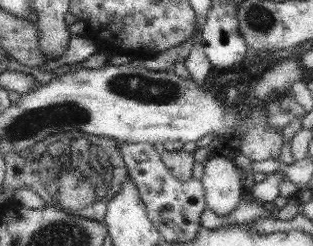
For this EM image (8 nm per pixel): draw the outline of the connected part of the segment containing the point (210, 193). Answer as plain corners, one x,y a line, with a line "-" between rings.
215,155
204,163
201,183
207,208
220,216
228,214
245,197
240,168
223,155

